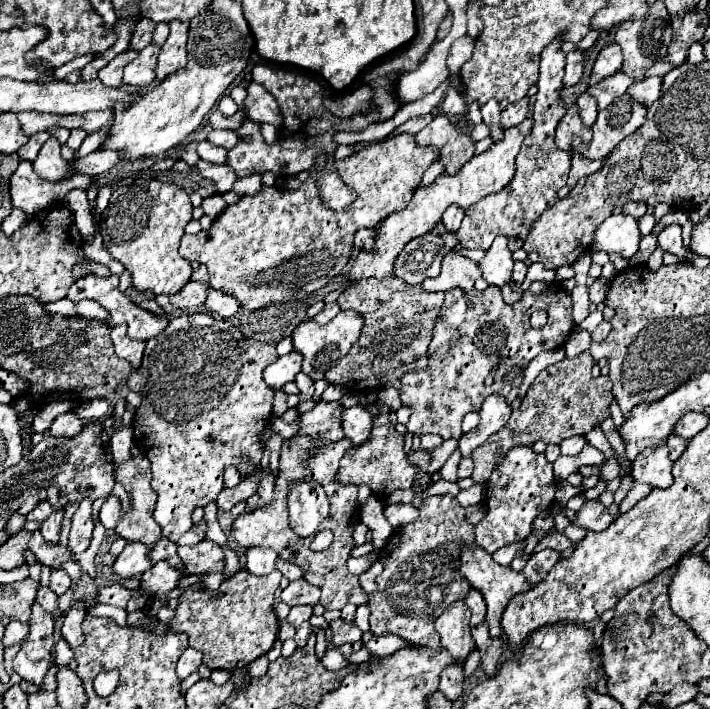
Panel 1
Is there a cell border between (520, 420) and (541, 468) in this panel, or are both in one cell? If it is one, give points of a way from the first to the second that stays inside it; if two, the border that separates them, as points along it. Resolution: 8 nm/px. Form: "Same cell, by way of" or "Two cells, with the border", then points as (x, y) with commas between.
Two cells, with the border (484, 486), (488, 483), (496, 467), (497, 459), (500, 459), (508, 450), (520, 446), (532, 447)

